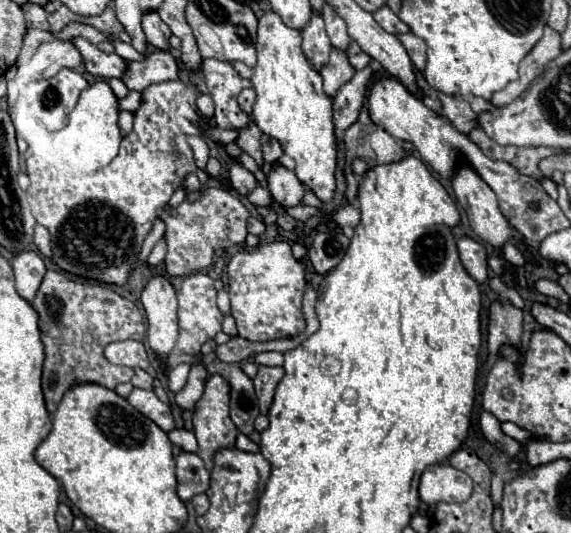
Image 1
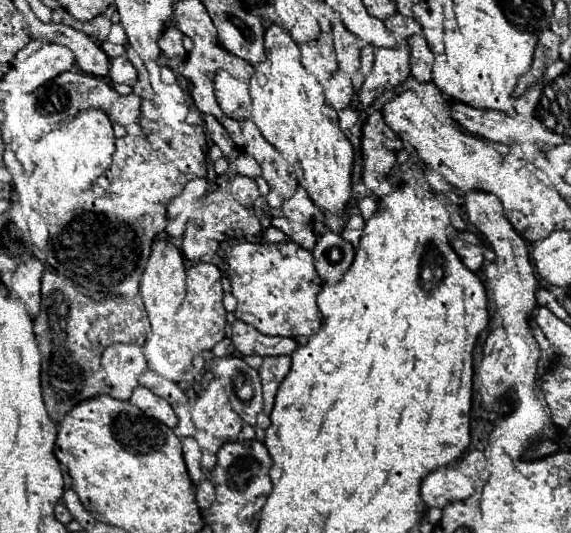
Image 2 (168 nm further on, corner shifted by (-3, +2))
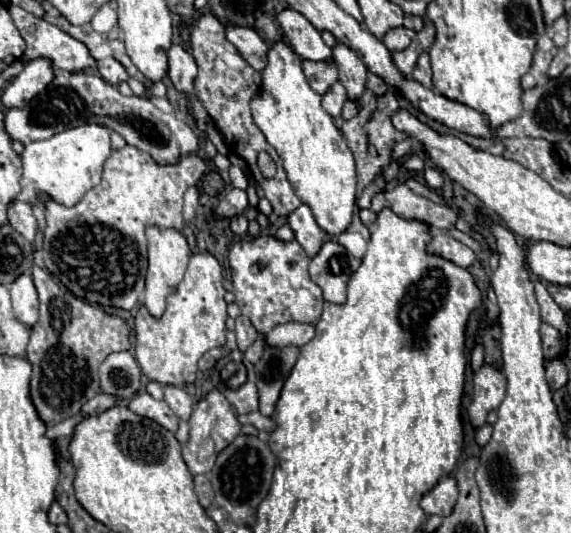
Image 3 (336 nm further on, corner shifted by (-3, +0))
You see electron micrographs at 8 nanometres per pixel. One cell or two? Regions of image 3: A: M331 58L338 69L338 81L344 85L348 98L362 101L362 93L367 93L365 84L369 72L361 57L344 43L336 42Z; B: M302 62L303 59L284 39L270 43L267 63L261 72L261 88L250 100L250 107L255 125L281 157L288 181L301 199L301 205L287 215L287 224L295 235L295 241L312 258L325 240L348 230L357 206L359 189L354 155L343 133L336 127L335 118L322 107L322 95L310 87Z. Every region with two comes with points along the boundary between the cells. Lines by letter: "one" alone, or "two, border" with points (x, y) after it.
A: one
B: two, border (301, 203), (303, 202), (310, 209), (317, 224), (329, 237)

